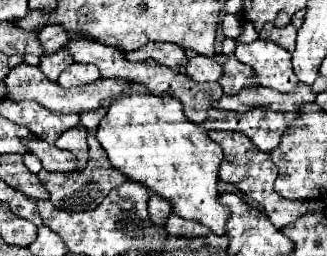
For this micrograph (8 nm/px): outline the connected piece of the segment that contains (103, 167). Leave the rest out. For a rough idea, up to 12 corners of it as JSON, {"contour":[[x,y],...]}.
{"contour":[[104,109],[82,113],[94,161],[74,175],[38,173],[56,209],[86,211],[126,181],[94,131]]}

